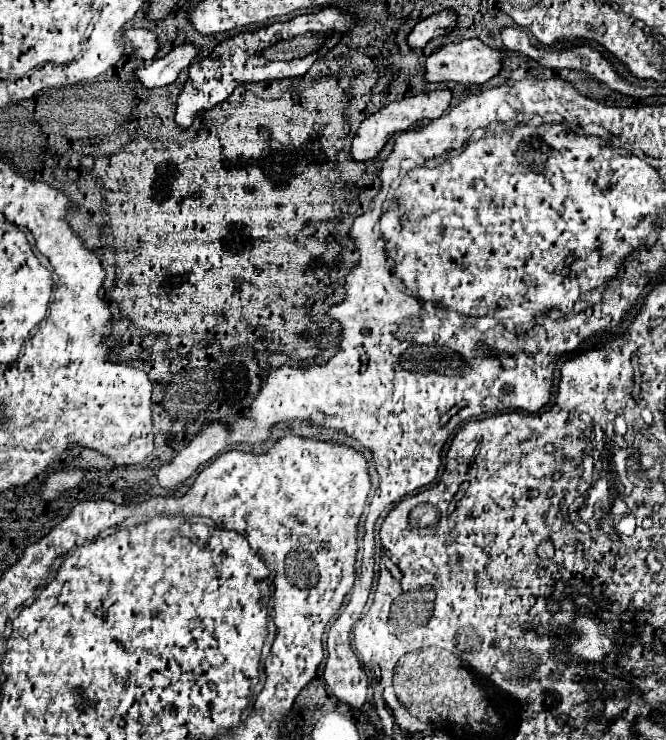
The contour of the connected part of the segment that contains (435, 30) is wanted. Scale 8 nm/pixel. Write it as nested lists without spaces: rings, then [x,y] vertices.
[[[452,9],[434,13],[414,25],[414,29],[408,33],[408,47],[410,49],[422,49],[430,39],[448,35],[456,25],[456,13]]]

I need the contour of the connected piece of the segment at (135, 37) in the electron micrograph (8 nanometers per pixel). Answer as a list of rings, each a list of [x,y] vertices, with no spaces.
[[[128,29],[124,35],[132,43],[136,59],[140,59],[140,61],[154,59],[154,55],[158,51],[158,41],[156,41],[156,35],[152,31],[148,31],[148,29]]]

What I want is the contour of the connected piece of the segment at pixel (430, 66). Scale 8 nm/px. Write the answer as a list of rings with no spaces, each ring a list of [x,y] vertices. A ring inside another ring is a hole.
[[[468,39],[460,43],[450,43],[434,53],[428,55],[426,59],[426,73],[424,79],[428,83],[440,83],[440,81],[456,81],[456,83],[474,83],[482,85],[488,79],[492,79],[502,67],[502,53],[498,49],[492,49],[484,45],[480,39]]]

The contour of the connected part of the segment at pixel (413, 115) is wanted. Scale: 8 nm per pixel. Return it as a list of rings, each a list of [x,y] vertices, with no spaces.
[[[448,89],[432,91],[432,93],[420,93],[420,95],[414,95],[414,97],[406,97],[402,101],[394,101],[394,103],[386,105],[384,109],[380,109],[378,113],[366,117],[360,123],[358,133],[354,135],[354,141],[352,141],[352,147],[350,147],[352,159],[354,161],[366,161],[366,159],[376,157],[382,151],[382,147],[386,145],[386,141],[396,131],[406,131],[408,127],[412,127],[420,119],[436,119],[436,117],[440,117],[446,111],[446,107],[450,105],[450,99],[452,99],[452,93]]]

